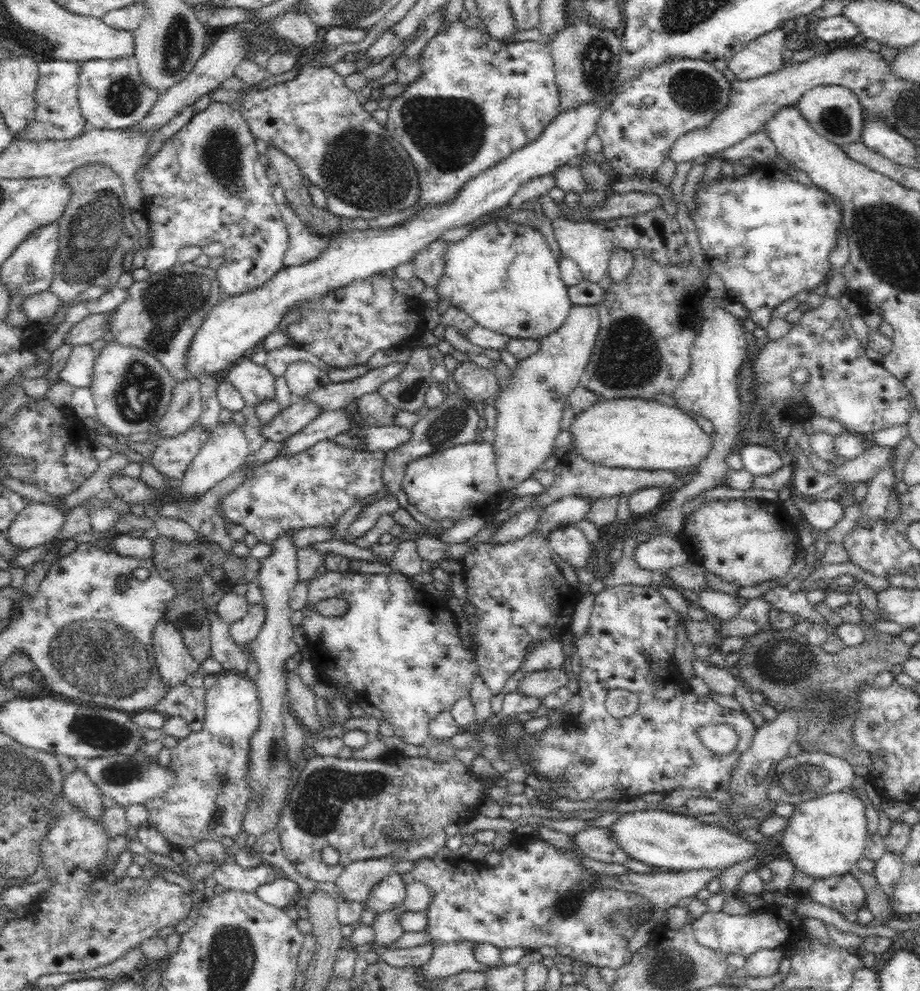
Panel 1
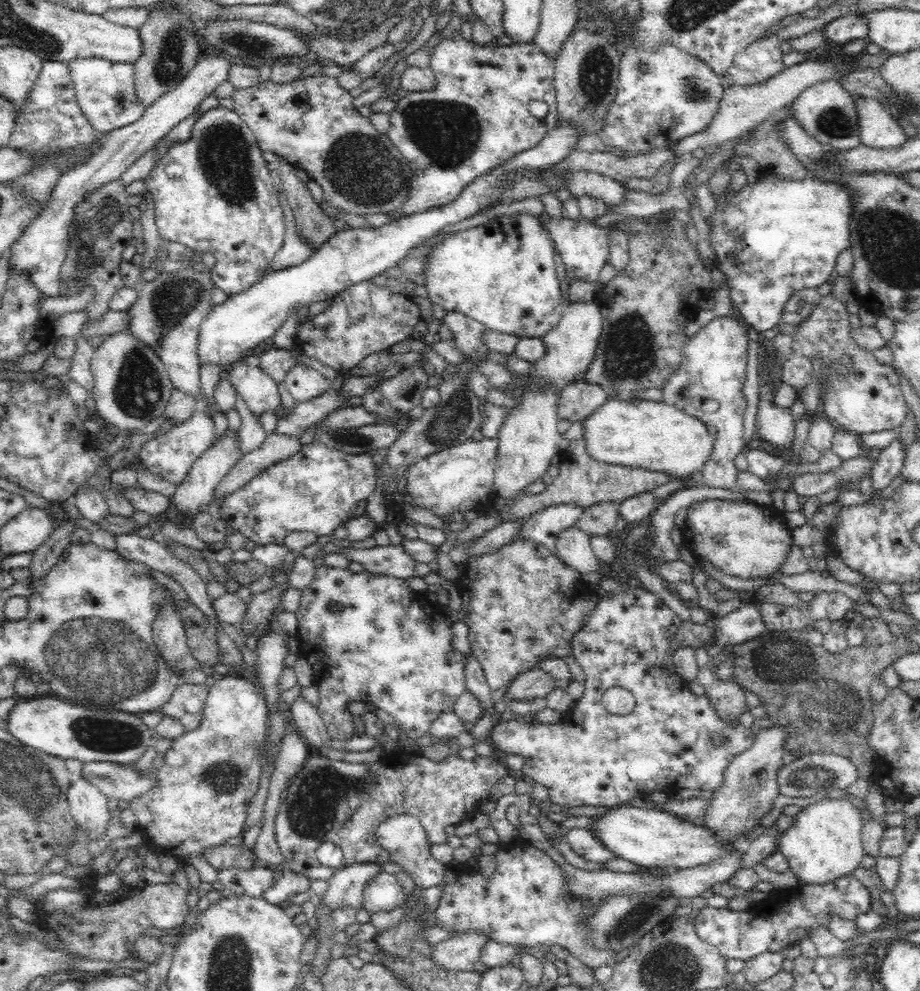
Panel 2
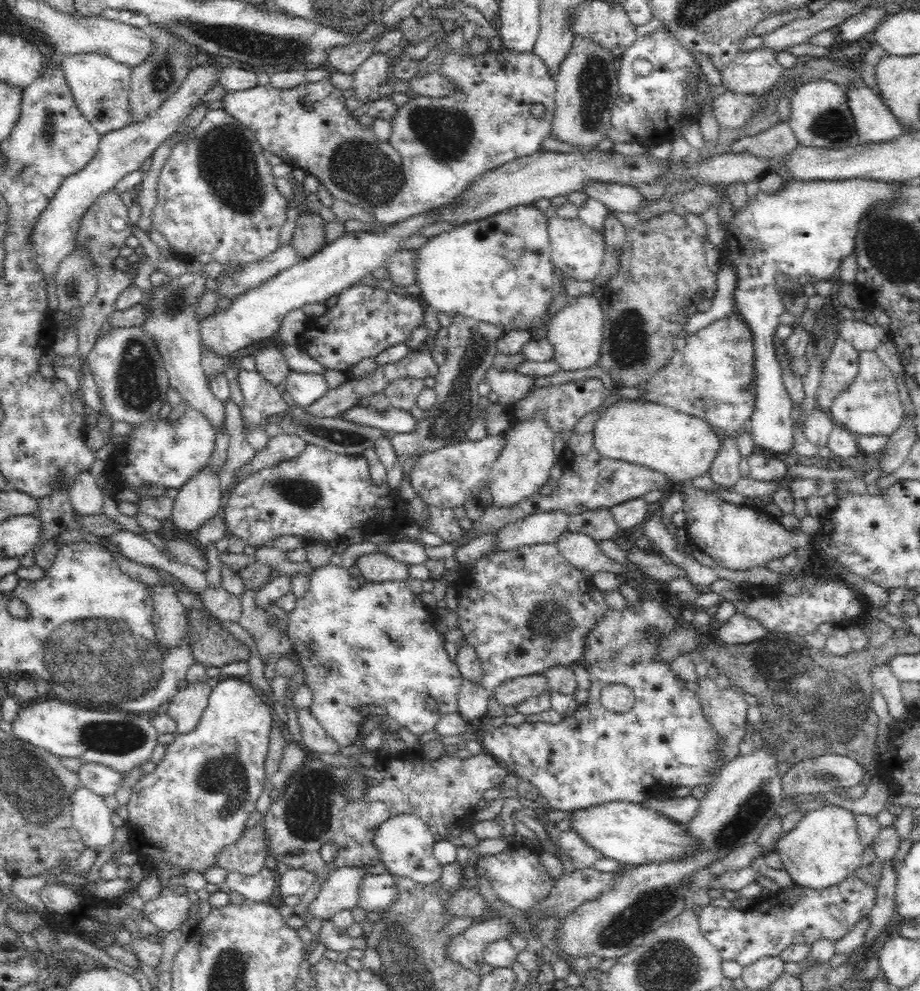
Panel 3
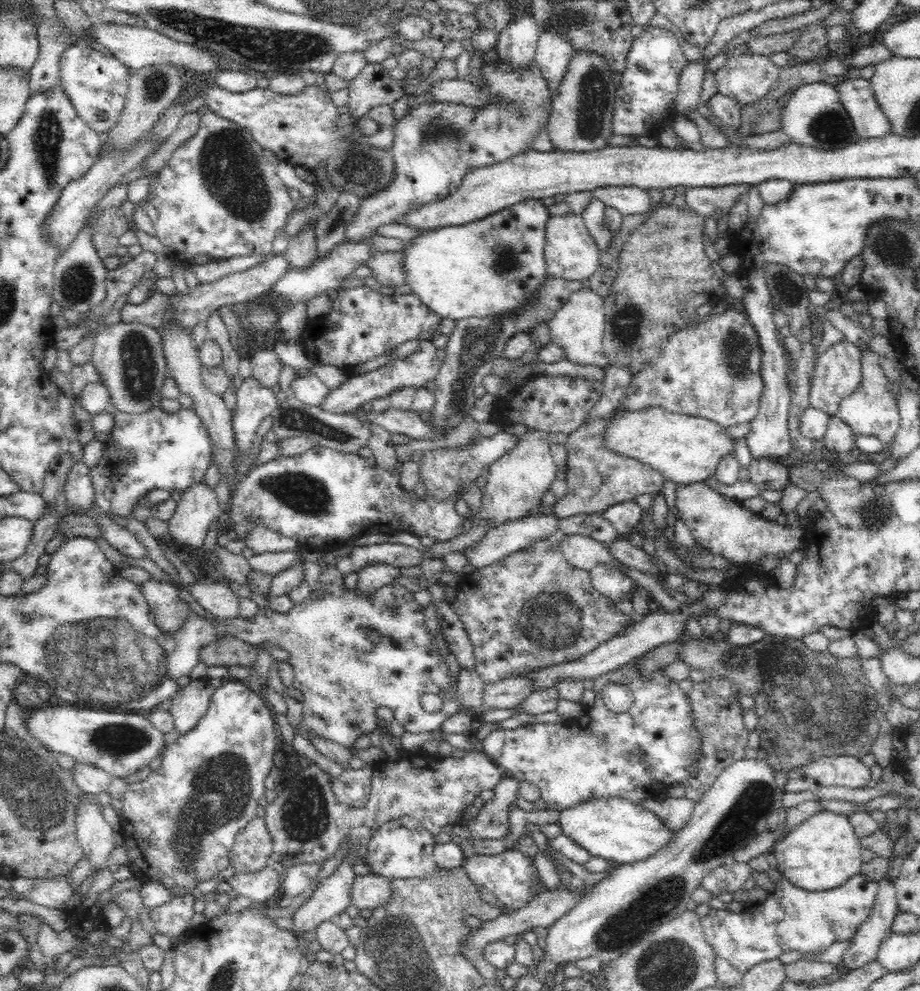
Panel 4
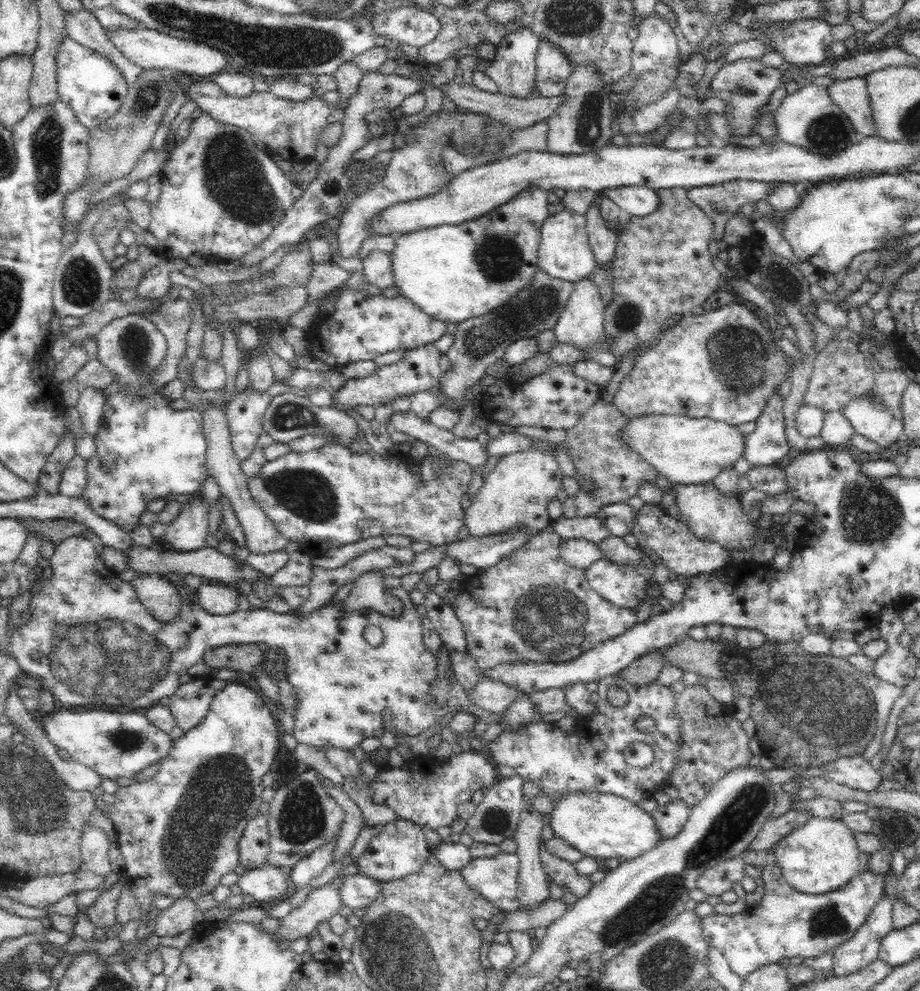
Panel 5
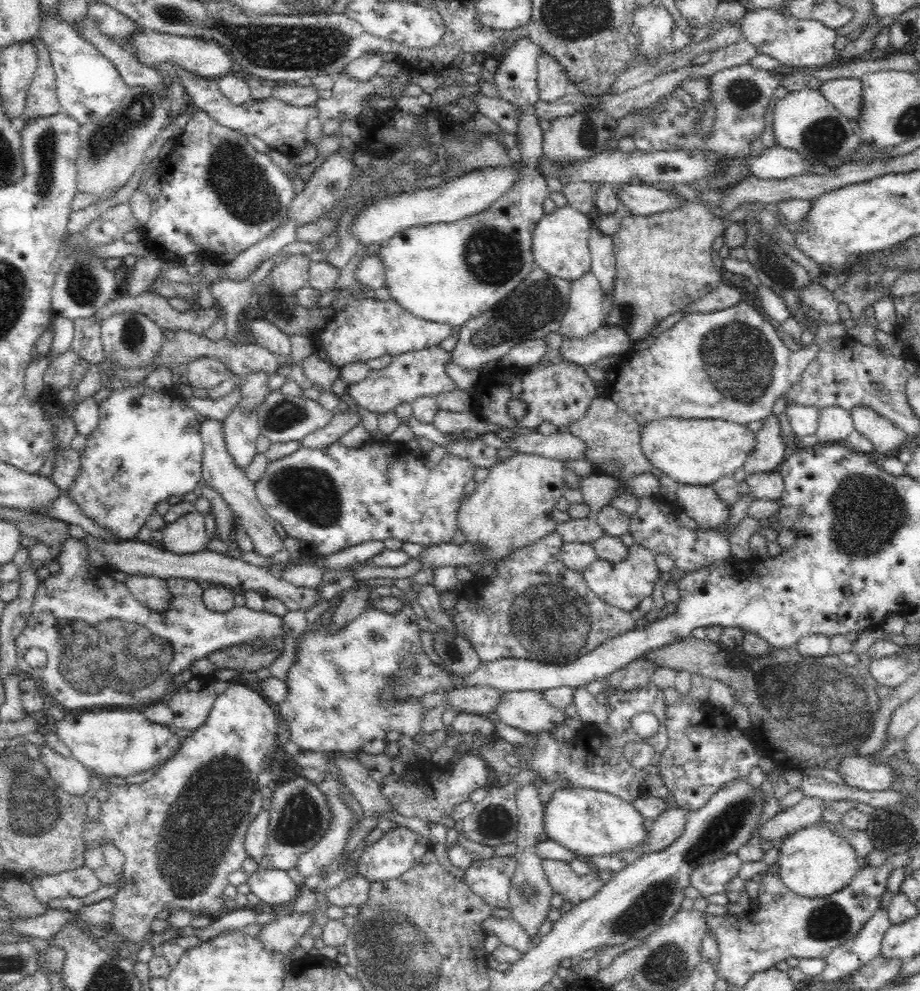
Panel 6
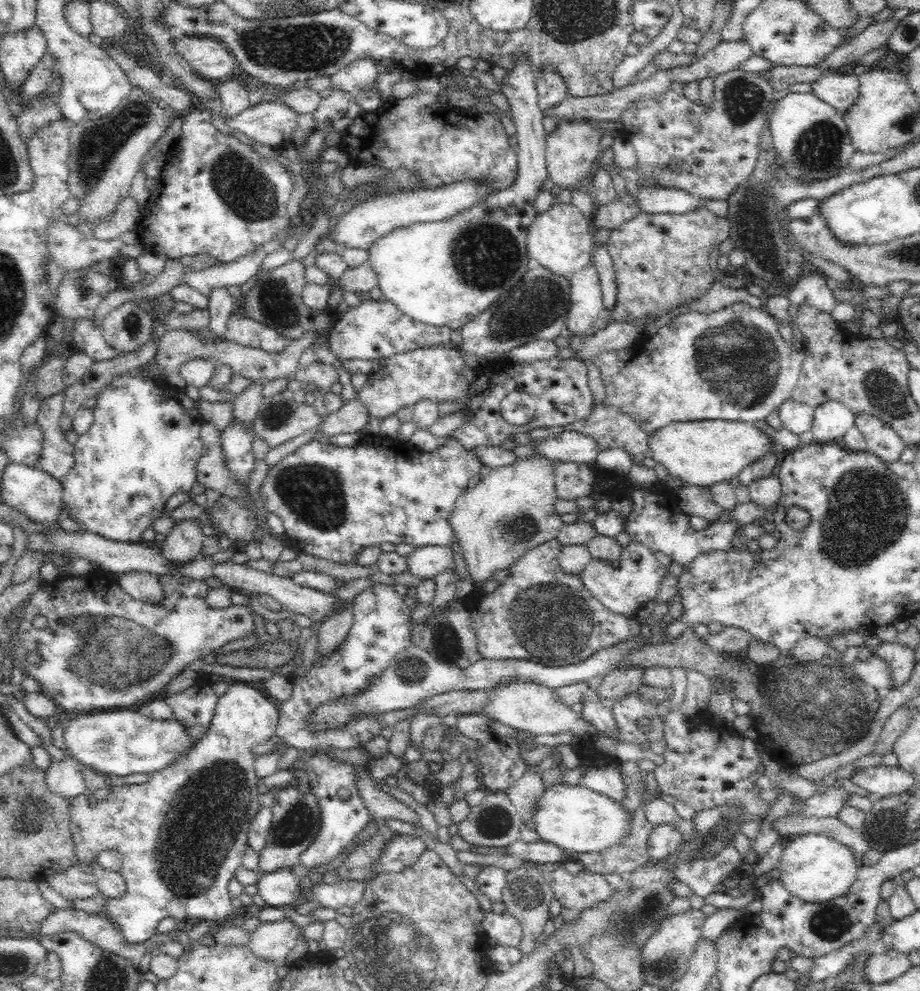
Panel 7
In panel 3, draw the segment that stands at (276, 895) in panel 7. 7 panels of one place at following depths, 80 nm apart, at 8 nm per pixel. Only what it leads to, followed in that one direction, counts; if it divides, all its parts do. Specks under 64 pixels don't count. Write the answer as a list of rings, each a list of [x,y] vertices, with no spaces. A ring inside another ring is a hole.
[[[265,866],[255,875],[229,872],[224,877],[222,888],[238,892],[238,894],[251,901],[268,901],[270,894],[274,892],[274,887],[276,887],[276,880],[274,880],[272,872],[272,869]]]

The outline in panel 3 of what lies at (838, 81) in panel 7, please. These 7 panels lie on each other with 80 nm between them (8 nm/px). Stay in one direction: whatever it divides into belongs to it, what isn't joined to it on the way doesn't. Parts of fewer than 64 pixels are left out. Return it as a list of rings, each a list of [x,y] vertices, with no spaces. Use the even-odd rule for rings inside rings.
[[[862,79],[844,89],[860,143],[887,143],[904,133],[885,102]]]

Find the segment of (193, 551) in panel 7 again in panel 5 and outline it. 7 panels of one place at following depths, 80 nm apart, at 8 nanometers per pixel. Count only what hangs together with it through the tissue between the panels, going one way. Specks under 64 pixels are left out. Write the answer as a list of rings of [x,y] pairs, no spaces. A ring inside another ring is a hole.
[[[200,491],[191,496],[192,499],[181,504],[176,518],[167,524],[165,542],[171,544],[172,550],[194,551],[206,547],[208,508],[213,504]]]

